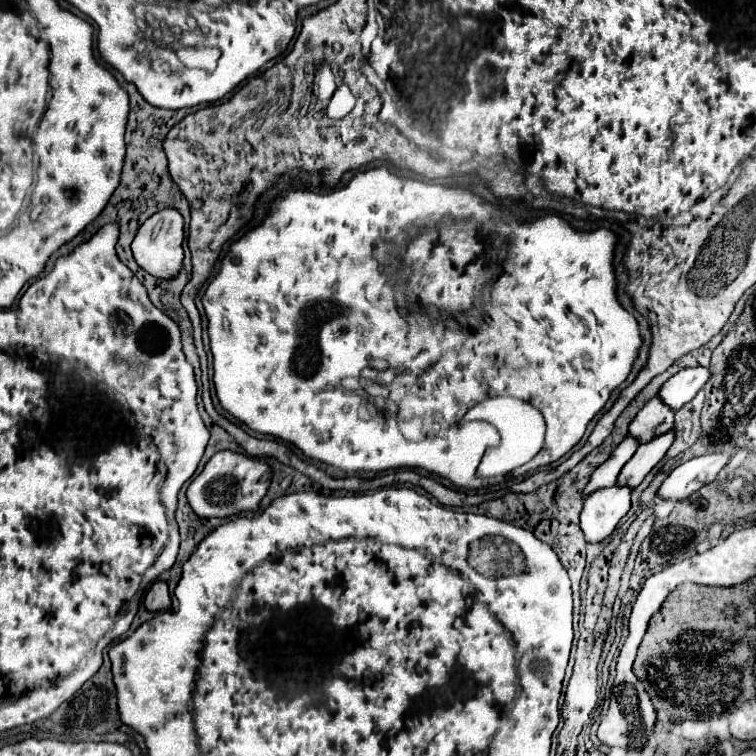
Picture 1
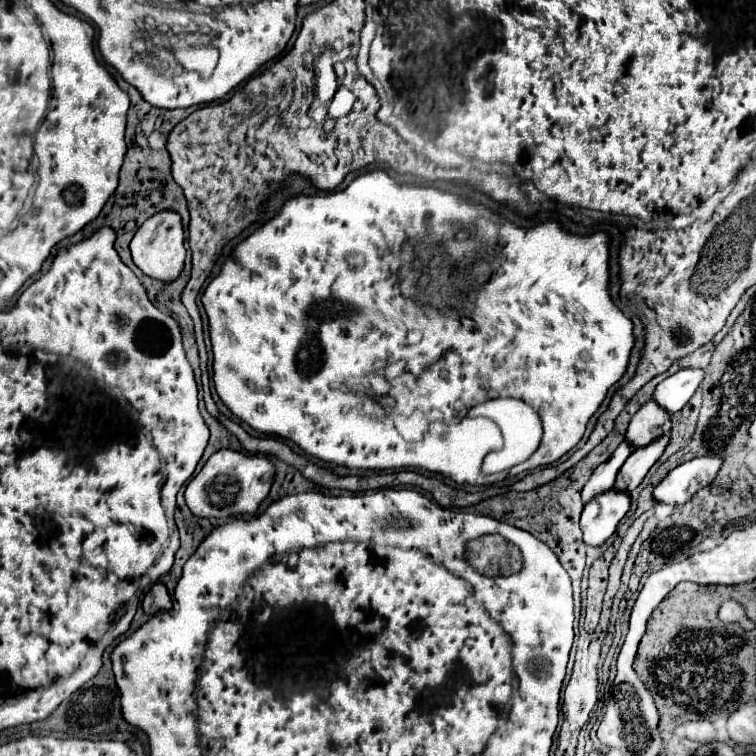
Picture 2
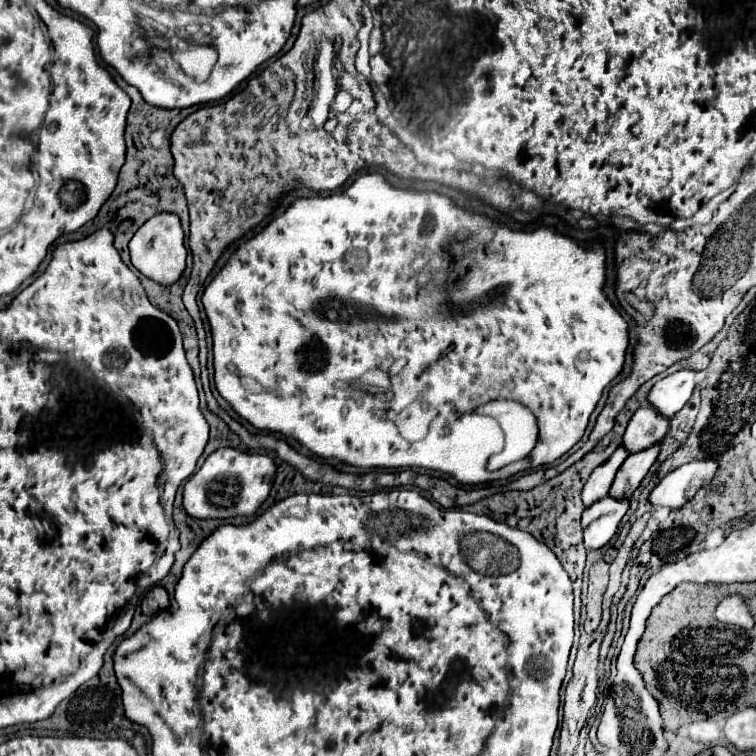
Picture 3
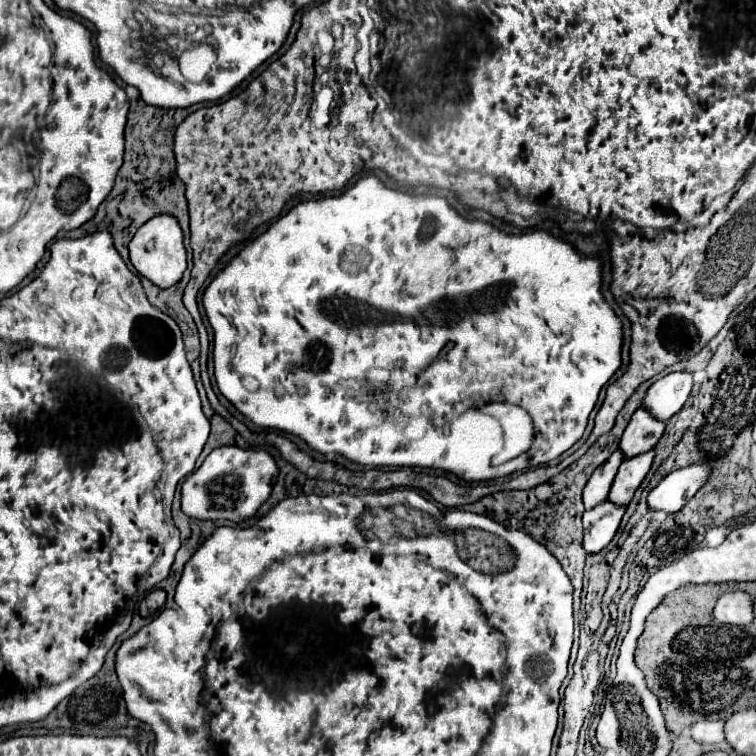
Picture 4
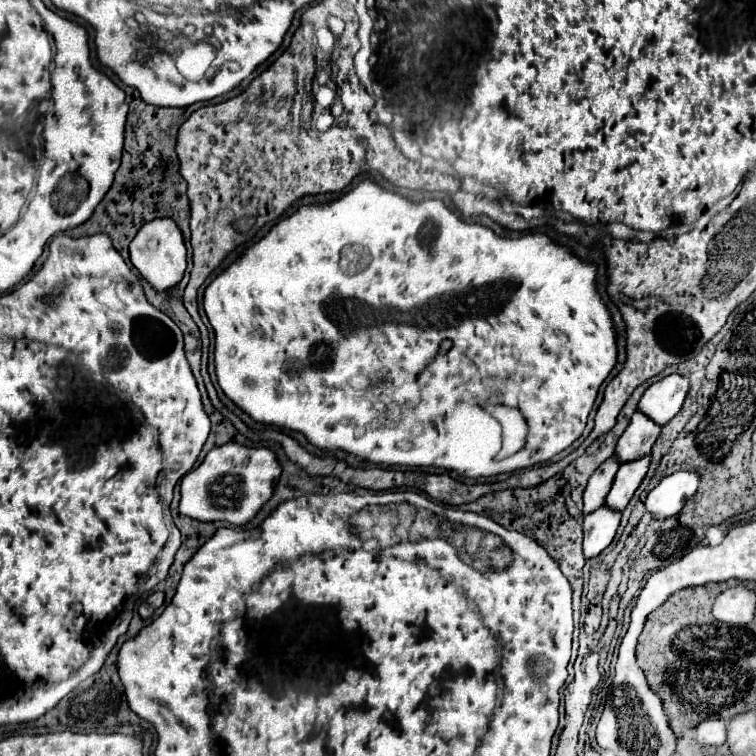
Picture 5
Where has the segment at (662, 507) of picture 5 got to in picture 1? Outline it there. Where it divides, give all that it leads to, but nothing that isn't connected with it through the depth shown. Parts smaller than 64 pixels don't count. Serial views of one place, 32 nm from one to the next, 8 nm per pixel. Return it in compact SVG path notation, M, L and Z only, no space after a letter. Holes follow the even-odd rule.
M718 452L682 462L668 474L656 494L664 500L686 500L696 490L710 484L718 476L718 472L728 464L732 454L734 452Z

